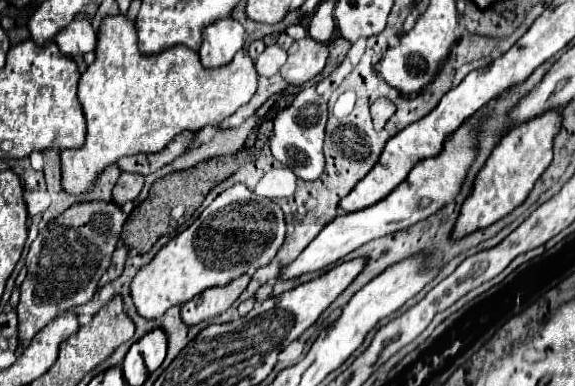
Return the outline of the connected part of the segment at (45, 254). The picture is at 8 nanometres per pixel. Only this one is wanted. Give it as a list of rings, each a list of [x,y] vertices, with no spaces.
[[[82,202],[74,204],[66,214],[50,220],[38,232],[38,238],[32,242],[26,256],[28,274],[20,286],[20,302],[16,308],[20,344],[32,340],[40,328],[52,322],[58,314],[86,304],[94,296],[98,280],[110,266],[126,218],[128,216],[114,202]]]

